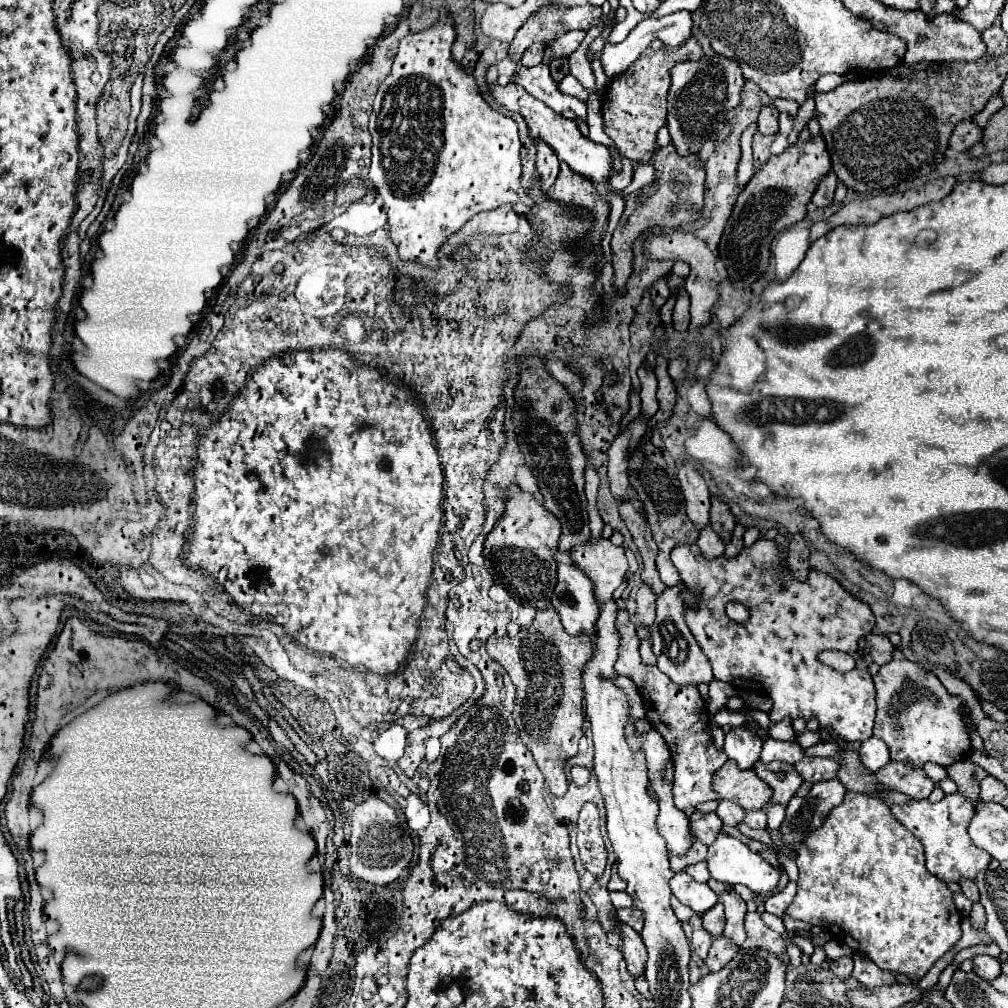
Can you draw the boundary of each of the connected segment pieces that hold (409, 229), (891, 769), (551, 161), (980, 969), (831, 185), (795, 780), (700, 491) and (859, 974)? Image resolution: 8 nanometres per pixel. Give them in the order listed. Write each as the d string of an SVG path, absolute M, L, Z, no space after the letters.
M443 9L435 27L407 35L401 41L391 73L375 95L369 129L373 137L369 181L377 195L383 197L391 241L397 245L403 263L417 263L431 269L439 267L437 253L447 237L457 233L473 215L493 211L505 203L525 203L527 207L533 203L519 183L521 143L517 123L483 101L475 79L451 59L453 39L453 23Z
M891 761L877 773L877 779L899 793L909 795L911 799L927 799L933 791L935 783L925 775L923 769L917 769L903 761Z
M537 141L537 159L535 159L535 167L537 167L537 175L541 181L541 189L549 191L549 187L555 183L557 173L559 173L559 161L557 157L553 157L553 151L543 143Z
M975 955L971 961L973 961L973 971L979 977L983 977L985 981L991 981L991 979L995 979L1001 973L999 961L989 957L989 955Z
M829 171L821 179L821 183L819 183L819 187L817 187L817 191L815 191L813 199L811 199L813 205L815 207L829 207L833 203L833 191L835 191L835 187L837 187L837 177L835 177L833 171Z
M757 761L757 765L753 767L755 773L767 783L773 787L773 797L771 797L771 803L779 803L779 805L787 805L797 789L801 787L803 779L799 777L799 773L793 769L793 765L789 763L779 763L779 761L773 761L769 765L763 765Z
M683 463L679 467L677 479L681 483L681 491L685 495L687 517L701 529L709 523L709 489L703 475L693 467L693 463Z
M855 953L853 961L855 961L855 967L853 967L851 975L859 983L869 985L869 987L881 987L881 985L887 985L887 983L895 983L893 975L887 973L887 971L881 971L873 961L869 961L869 957L865 957L861 953Z

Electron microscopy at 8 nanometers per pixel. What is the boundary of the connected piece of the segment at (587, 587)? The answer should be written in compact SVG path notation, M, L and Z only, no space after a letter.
M559 563L551 605L561 615L567 633L593 635L593 625L599 613L593 583L579 569L575 569L573 563Z

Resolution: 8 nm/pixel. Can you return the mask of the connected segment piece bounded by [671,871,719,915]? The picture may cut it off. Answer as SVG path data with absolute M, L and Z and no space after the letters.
M675 873L675 877L671 879L671 891L673 895L687 907L691 907L695 913L705 913L707 909L711 909L719 897L709 889L709 885L705 883L695 883L687 873Z

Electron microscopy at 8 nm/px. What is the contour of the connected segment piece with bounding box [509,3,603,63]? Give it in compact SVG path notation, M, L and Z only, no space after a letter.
M557 3L543 5L533 17L529 17L515 33L515 39L509 45L509 57L519 63L529 41L549 43L559 39L571 29L591 29L595 21L603 17L601 7L593 5L573 5L561 7Z

